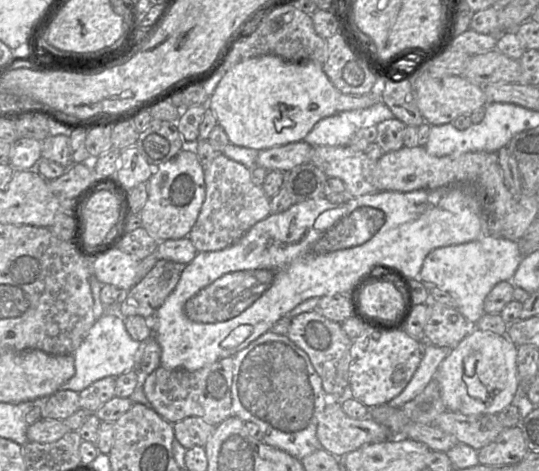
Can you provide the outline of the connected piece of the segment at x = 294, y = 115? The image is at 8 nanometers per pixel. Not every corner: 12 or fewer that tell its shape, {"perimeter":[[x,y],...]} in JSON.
{"perimeter":[[243,60],[208,99],[229,142],[302,141],[379,99],[341,93],[319,61]]}

